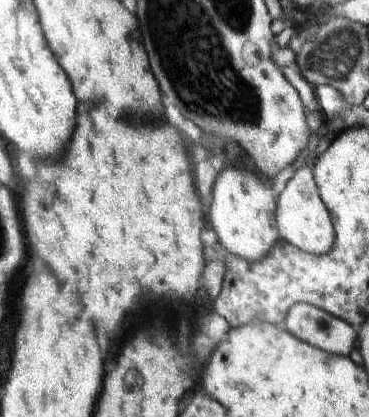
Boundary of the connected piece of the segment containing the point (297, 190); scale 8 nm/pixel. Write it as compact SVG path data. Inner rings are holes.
M311 164L297 169L285 189L279 194L274 214L280 238L300 248L304 254L324 255L335 240L334 226L325 204L321 200Z

